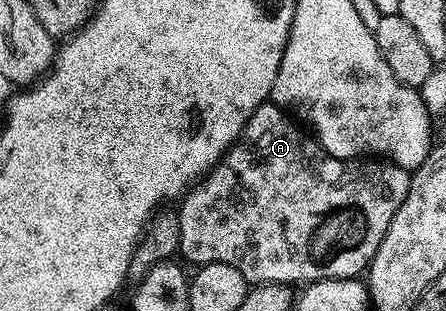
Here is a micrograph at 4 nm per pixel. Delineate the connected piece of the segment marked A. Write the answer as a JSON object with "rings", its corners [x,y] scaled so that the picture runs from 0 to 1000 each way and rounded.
{"rings":[[[603,325],[592,331],[552,389],[536,447],[522,460],[513,486],[504,486],[491,524],[446,579],[401,643],[399,675],[404,685],[404,804],[406,823],[430,842],[430,852],[455,852],[462,846],[496,846],[516,852],[543,878],[543,891],[558,913],[581,916],[585,910],[641,910],[648,916],[688,916],[711,910],[717,897],[794,897],[814,887],[823,875],[827,846],[834,842],[839,814],[901,646],[910,646],[910,621],[919,608],[919,563],[908,540],[895,537],[890,524],[868,518],[809,518],[807,511],[760,511],[709,457],[706,444],[657,373],[643,357]]]}

